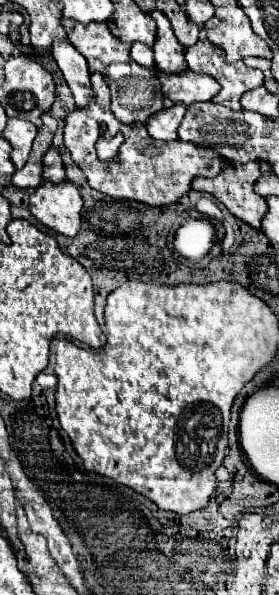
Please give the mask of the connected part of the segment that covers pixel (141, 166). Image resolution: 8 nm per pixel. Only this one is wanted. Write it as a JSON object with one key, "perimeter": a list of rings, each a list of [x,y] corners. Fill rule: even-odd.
{"perimeter":[[[101,73],[91,75],[91,89],[93,97],[89,99],[87,107],[75,109],[65,117],[65,147],[69,149],[73,161],[87,175],[87,181],[95,191],[101,191],[113,199],[135,199],[145,205],[159,207],[171,205],[183,193],[187,193],[193,177],[213,177],[221,171],[221,157],[209,151],[209,147],[195,147],[193,143],[185,143],[181,139],[157,141],[149,137],[143,123],[119,123],[109,107],[109,85],[105,83],[105,77],[101,77]],[[105,123],[119,123],[119,131],[125,137],[123,145],[119,147],[117,159],[113,161],[101,161],[95,151],[95,143],[101,135],[101,125]]]}

